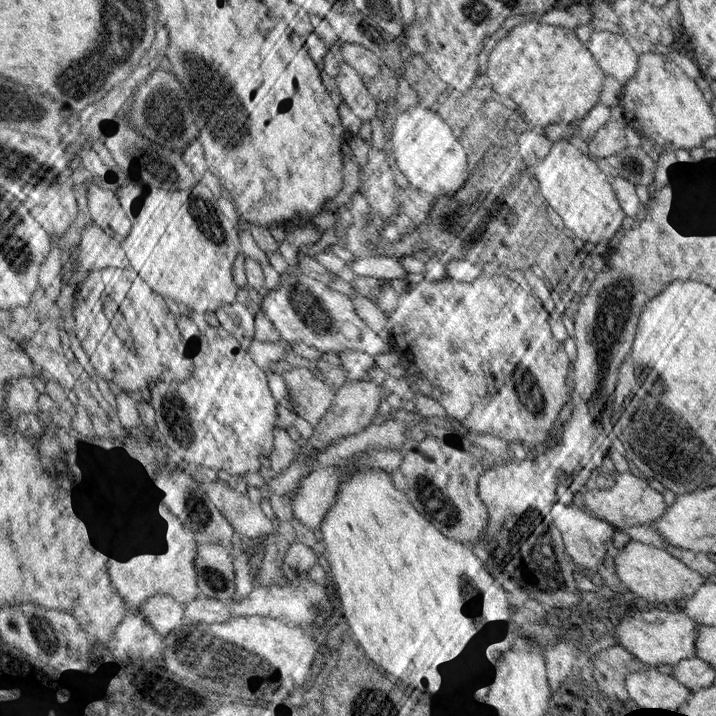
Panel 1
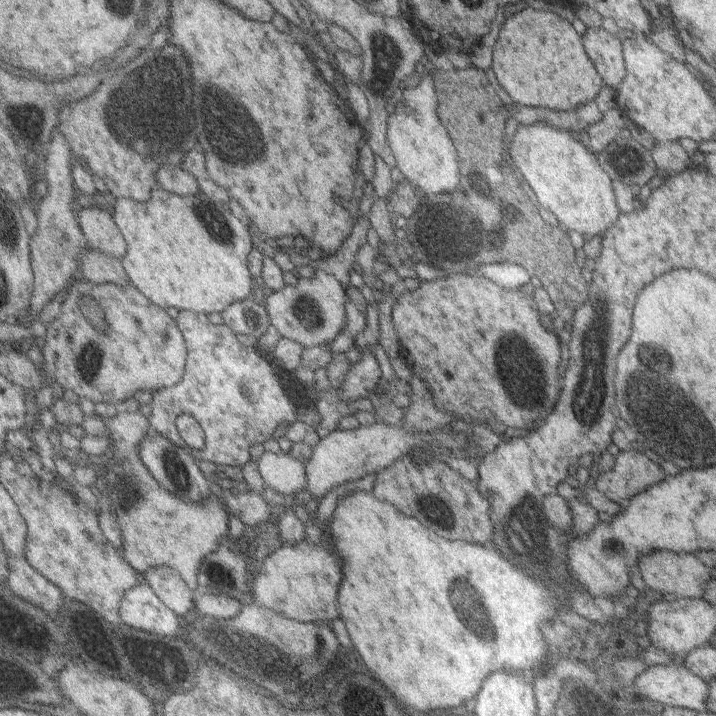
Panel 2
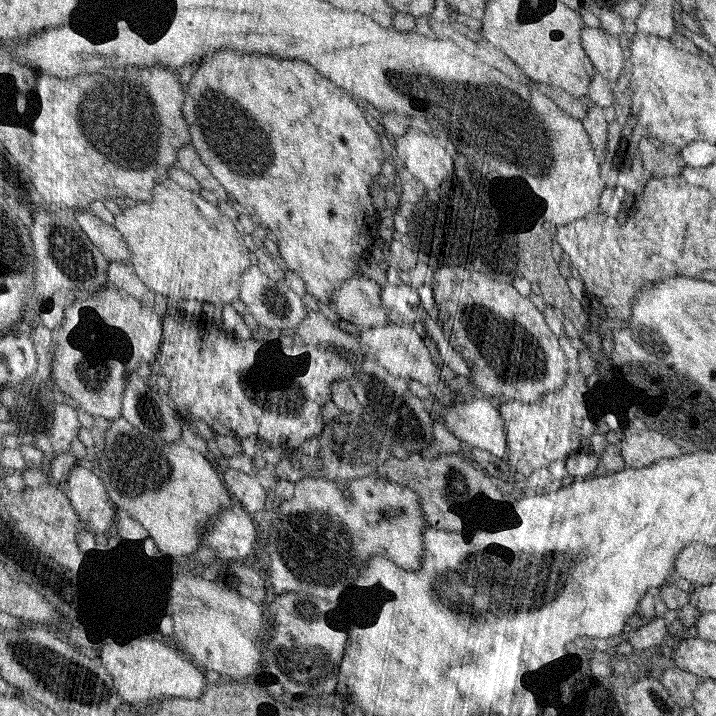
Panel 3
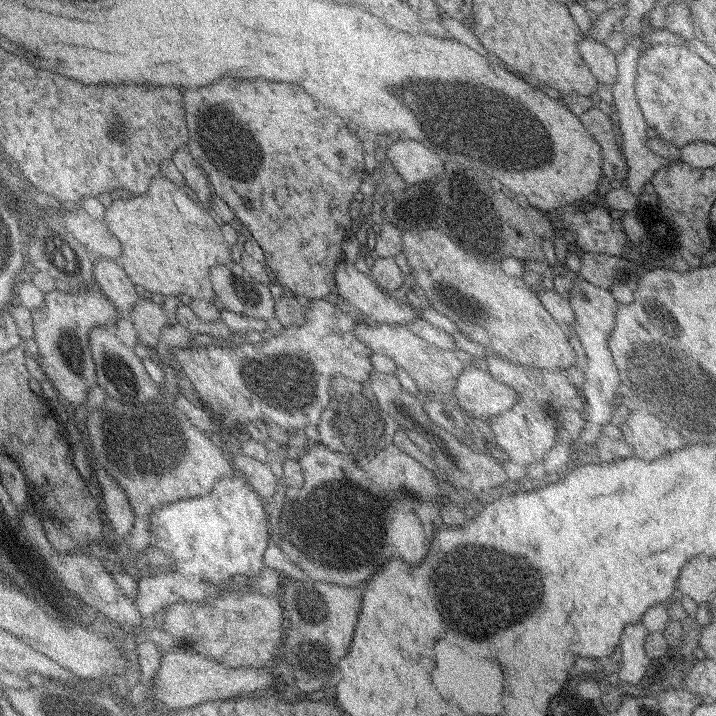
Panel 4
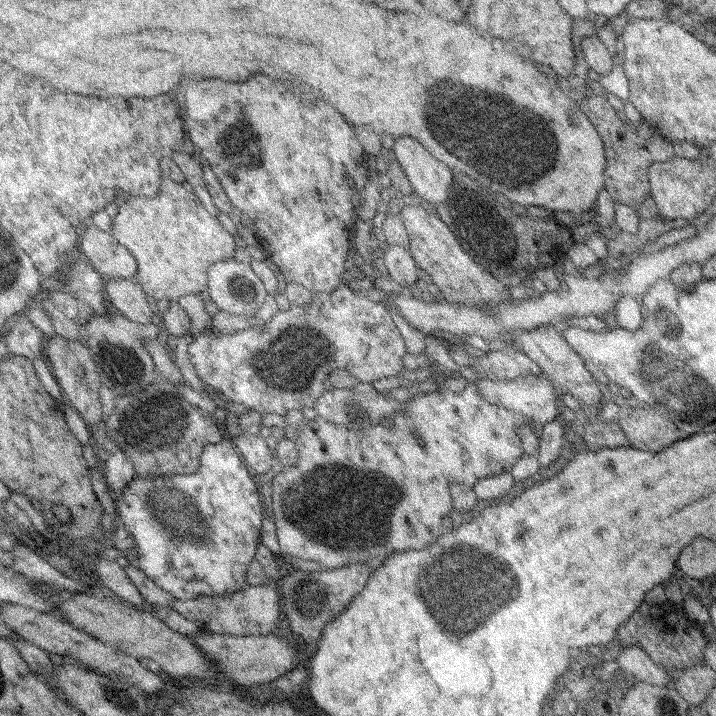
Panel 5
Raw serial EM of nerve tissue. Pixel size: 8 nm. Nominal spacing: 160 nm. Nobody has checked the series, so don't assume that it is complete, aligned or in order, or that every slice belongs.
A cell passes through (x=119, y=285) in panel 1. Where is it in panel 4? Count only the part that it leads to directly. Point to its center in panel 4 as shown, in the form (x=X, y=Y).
(x=63, y=327)

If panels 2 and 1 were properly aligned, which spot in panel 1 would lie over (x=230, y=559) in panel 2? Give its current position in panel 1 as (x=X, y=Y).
(x=232, y=563)

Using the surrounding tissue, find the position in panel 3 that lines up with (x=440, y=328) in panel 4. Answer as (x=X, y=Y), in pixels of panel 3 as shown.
(x=458, y=348)

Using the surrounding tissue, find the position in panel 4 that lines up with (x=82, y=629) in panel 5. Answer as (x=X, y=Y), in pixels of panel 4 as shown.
(x=75, y=656)

